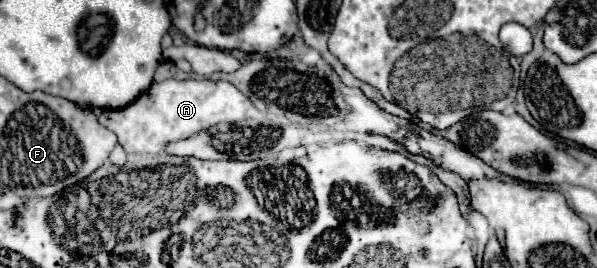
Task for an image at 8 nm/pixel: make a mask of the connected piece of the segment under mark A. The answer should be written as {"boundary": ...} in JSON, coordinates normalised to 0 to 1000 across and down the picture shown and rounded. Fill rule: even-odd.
{"boundary":[[[273,299],[253,313],[250,343],[240,343],[209,403],[169,410],[166,455],[196,500],[209,567],[266,575],[290,522],[317,515],[367,455],[387,463],[407,448],[420,396],[420,373],[380,299]]]}

